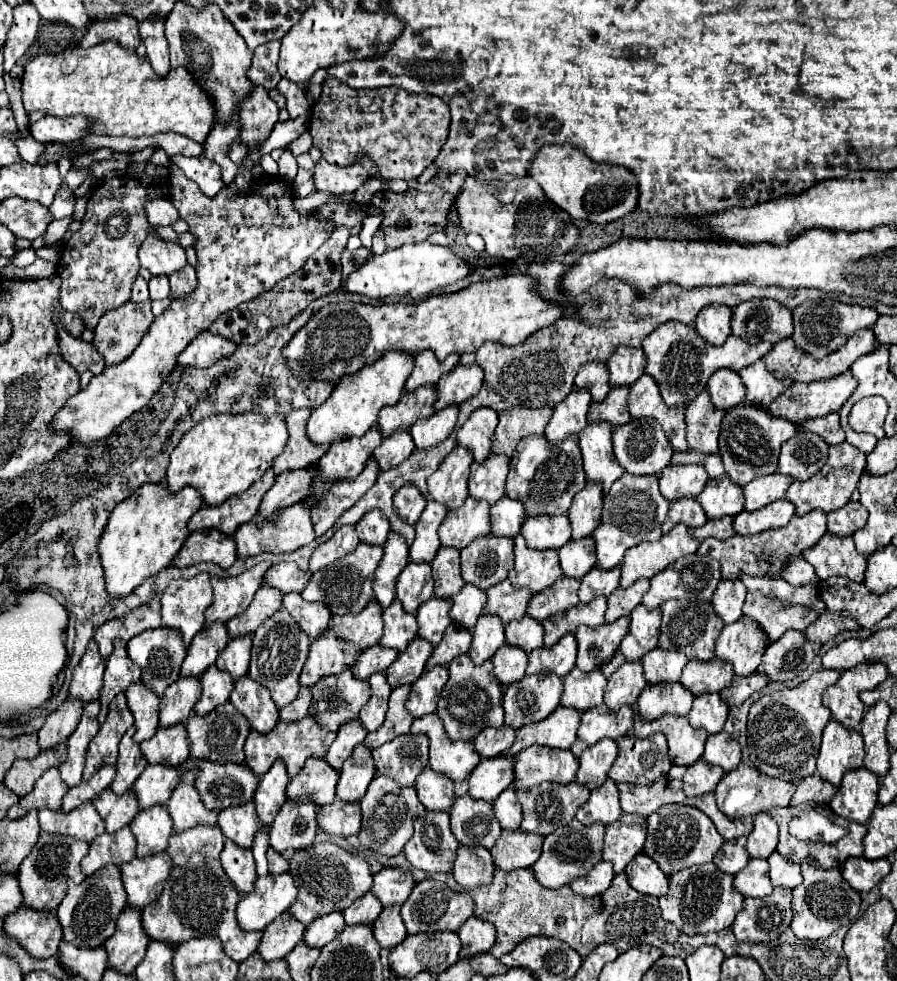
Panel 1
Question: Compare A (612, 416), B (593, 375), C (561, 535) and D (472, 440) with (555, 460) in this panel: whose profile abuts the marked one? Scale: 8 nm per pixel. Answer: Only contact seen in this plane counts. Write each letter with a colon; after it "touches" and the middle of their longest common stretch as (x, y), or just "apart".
A: apart
B: apart
C: touches (546, 513)
D: apart

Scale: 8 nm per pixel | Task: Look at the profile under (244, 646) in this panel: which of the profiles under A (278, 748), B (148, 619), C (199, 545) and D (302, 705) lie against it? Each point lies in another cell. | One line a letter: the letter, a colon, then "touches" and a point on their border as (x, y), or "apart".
A: apart
B: apart
C: apart
D: apart

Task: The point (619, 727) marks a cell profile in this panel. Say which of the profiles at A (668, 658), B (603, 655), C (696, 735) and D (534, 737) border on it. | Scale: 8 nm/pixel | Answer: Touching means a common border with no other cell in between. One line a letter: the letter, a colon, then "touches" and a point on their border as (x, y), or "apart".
A: apart
B: apart
C: touches (632, 721)
D: touches (579, 725)

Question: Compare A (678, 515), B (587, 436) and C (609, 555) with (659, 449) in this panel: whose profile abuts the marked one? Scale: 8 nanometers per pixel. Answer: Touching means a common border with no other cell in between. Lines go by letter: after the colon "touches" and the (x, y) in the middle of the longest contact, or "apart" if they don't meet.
A: apart
B: touches (614, 452)
C: touches (639, 475)

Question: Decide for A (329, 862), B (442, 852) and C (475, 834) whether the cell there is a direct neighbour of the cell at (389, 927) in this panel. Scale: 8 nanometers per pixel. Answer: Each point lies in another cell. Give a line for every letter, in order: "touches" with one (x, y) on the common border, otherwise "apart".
A: apart
B: apart
C: apart

